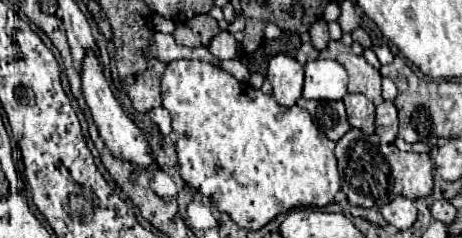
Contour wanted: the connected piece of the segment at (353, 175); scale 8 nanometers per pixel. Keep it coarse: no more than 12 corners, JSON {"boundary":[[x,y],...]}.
{"boundary":[[350,128],[336,142],[352,206],[432,194],[430,154]]}

